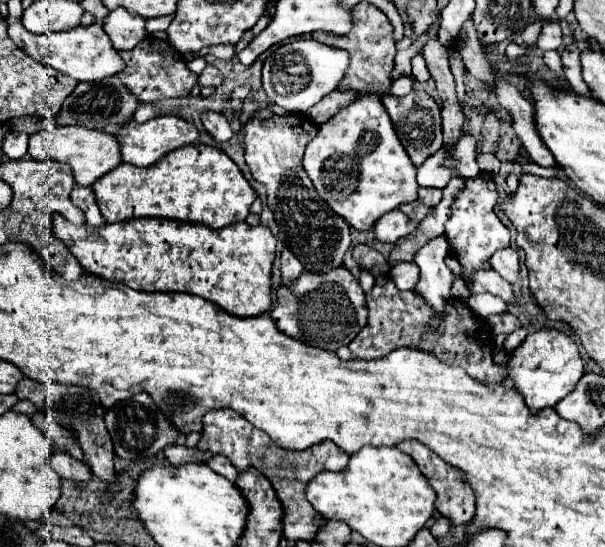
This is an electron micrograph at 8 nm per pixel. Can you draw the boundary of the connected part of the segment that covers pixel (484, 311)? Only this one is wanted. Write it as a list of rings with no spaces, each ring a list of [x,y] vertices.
[[[475,294],[467,300],[469,308],[479,316],[479,318],[487,318],[491,314],[501,314],[507,310],[507,304],[503,298],[491,296],[491,294]]]

